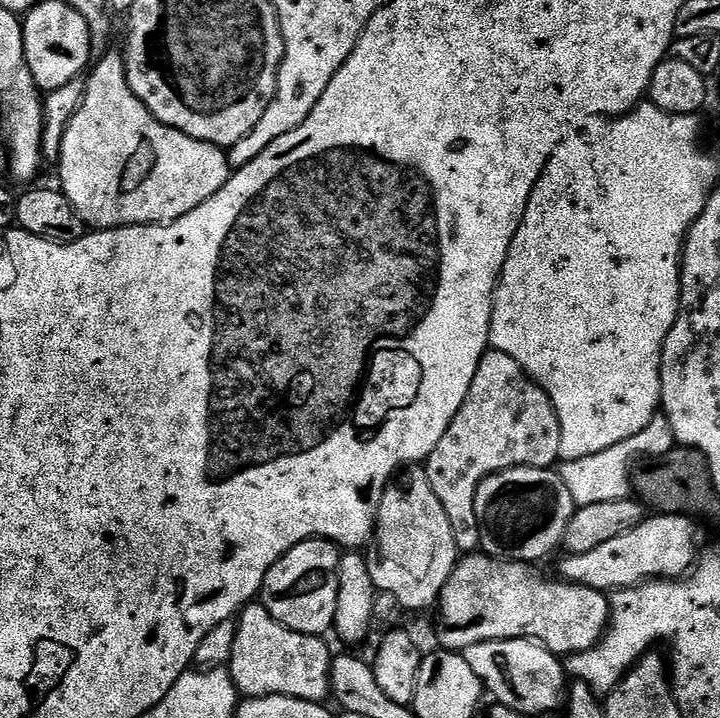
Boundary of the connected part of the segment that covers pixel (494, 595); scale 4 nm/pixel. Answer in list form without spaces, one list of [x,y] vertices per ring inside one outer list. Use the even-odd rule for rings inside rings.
[[[468,554],[457,559],[456,569],[440,592],[440,617],[436,620],[436,640],[440,644],[437,645],[446,652],[463,653],[465,648],[478,642],[534,640],[561,658],[590,650],[603,638],[608,628],[609,597],[593,588],[569,584],[560,578],[547,580],[532,571],[536,570],[527,564],[517,564],[515,560],[498,560],[487,554]]]

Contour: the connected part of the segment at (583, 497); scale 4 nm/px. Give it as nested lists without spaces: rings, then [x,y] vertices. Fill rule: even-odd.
[[[658,414],[634,438],[626,438],[626,442],[618,442],[618,446],[610,446],[610,450],[602,450],[598,454],[590,454],[590,458],[566,460],[559,465],[558,471],[562,482],[566,482],[566,490],[570,490],[570,498],[574,498],[577,508],[598,506],[598,502],[618,502],[627,500],[633,495],[632,474],[639,456],[655,458],[671,452],[676,439],[670,430],[670,422]]]

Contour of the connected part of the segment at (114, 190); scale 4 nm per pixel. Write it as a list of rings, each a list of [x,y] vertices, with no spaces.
[[[110,50],[99,59],[95,61],[96,69],[94,64],[87,73],[84,101],[66,126],[58,161],[59,191],[72,203],[85,225],[103,230],[170,224],[218,194],[230,175],[227,151],[158,122],[158,118],[154,118],[154,114],[150,114],[136,97],[134,90],[130,90],[124,57],[119,51]]]

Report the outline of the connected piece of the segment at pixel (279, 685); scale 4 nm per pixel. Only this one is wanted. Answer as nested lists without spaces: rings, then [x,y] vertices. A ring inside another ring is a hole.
[[[260,602],[245,604],[238,613],[236,620],[236,637],[234,650],[230,661],[232,681],[237,693],[241,697],[254,696],[289,696],[299,700],[315,700],[324,702],[329,699],[332,683],[330,670],[332,669],[333,649],[328,649],[327,639],[310,634],[296,633],[288,629],[272,617]]]

